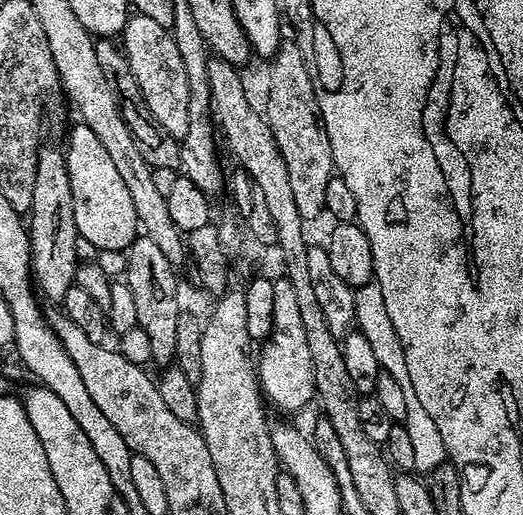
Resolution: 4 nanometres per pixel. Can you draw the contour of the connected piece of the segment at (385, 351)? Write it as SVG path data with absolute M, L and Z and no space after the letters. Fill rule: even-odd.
M370 283L355 289L354 314L356 315L355 327L366 338L370 338L370 346L378 358L381 369L391 374L402 386L402 394L406 397L406 418L403 426L410 434L410 442L414 445L414 469L417 473L431 474L439 464L448 460L446 442L442 442L442 433L434 423L434 418L426 414L422 402L418 402L418 394L414 394L414 385L410 382L410 373L406 371L406 354L402 350L402 342L394 331L394 322L390 322L390 314L386 311L386 302L382 302L382 286Z

